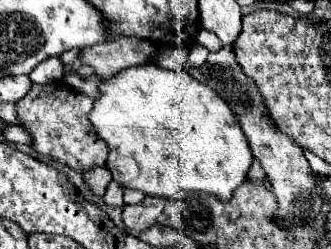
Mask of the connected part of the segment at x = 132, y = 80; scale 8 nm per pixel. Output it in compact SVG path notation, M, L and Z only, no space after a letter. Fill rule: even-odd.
M154 63L128 67L110 79L102 79L98 93L100 95L94 99L94 107L90 111L90 125L98 139L108 145L110 155L106 167L122 187L170 199L183 199L185 191L212 193L224 201L230 199L234 189L244 183L254 157L240 123L228 119L234 117L234 113L228 103L214 93L214 89L198 83L186 71L162 69Z

